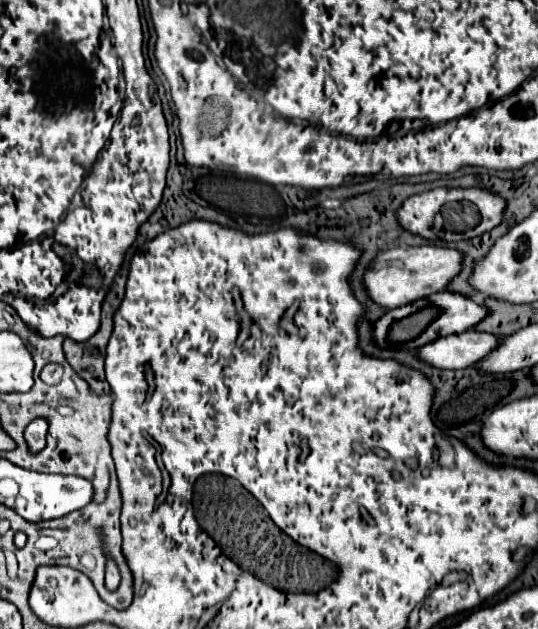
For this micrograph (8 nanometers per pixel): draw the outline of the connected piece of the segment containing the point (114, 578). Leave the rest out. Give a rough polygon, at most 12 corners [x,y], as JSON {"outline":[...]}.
{"outline":[[112,560],[106,566],[106,588],[114,592],[120,584],[120,572]]}

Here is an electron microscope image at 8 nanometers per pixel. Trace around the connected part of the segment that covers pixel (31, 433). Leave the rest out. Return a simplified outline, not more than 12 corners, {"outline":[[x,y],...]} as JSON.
{"outline":[[36,418],[24,436],[32,452],[46,446],[48,420]]}

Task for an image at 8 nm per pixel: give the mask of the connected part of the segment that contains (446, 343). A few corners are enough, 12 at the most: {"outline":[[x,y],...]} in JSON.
{"outline":[[468,330],[422,346],[436,368],[460,370],[498,348],[496,334]]}

